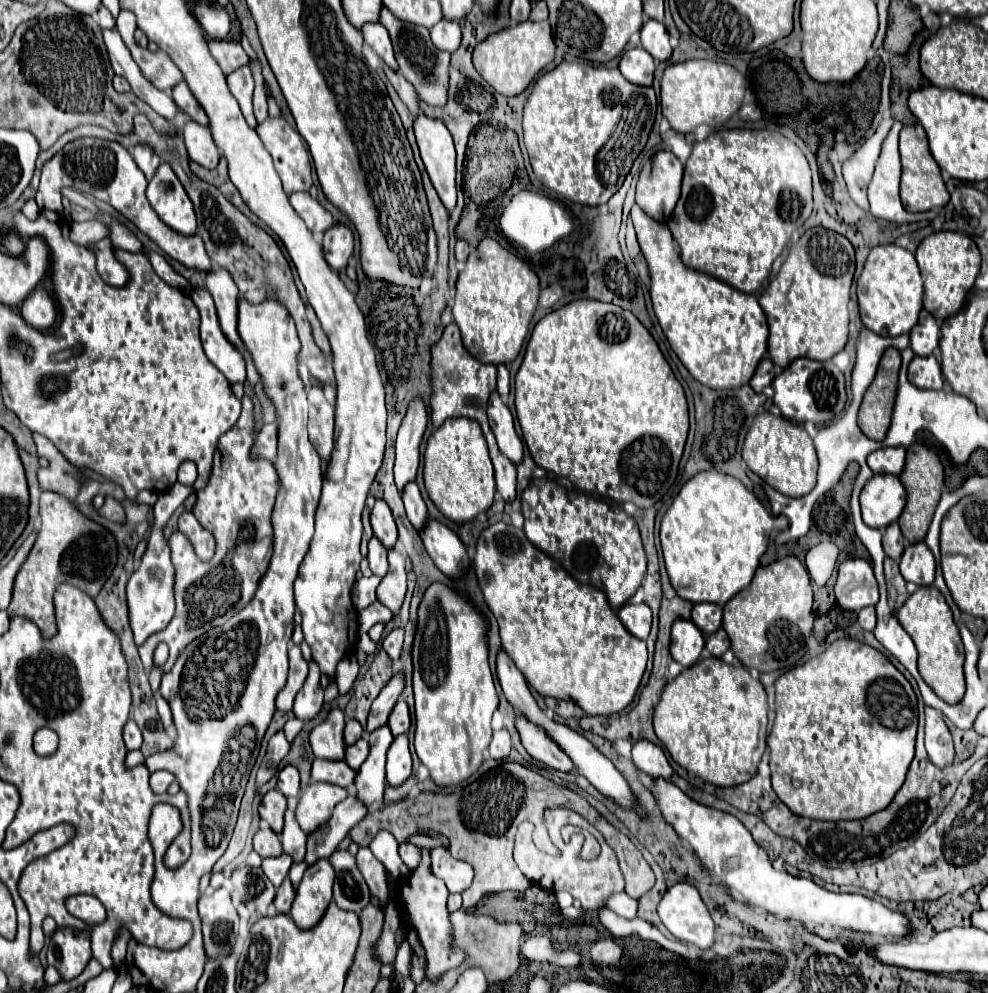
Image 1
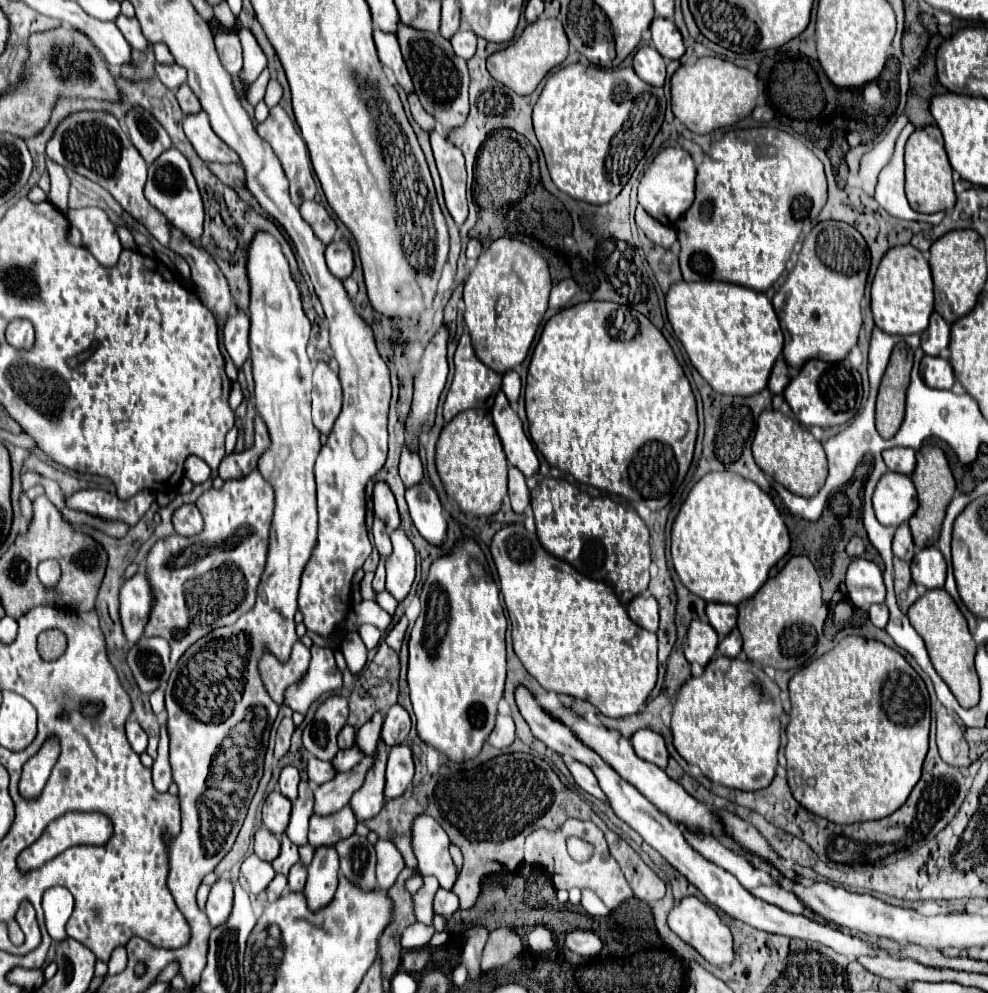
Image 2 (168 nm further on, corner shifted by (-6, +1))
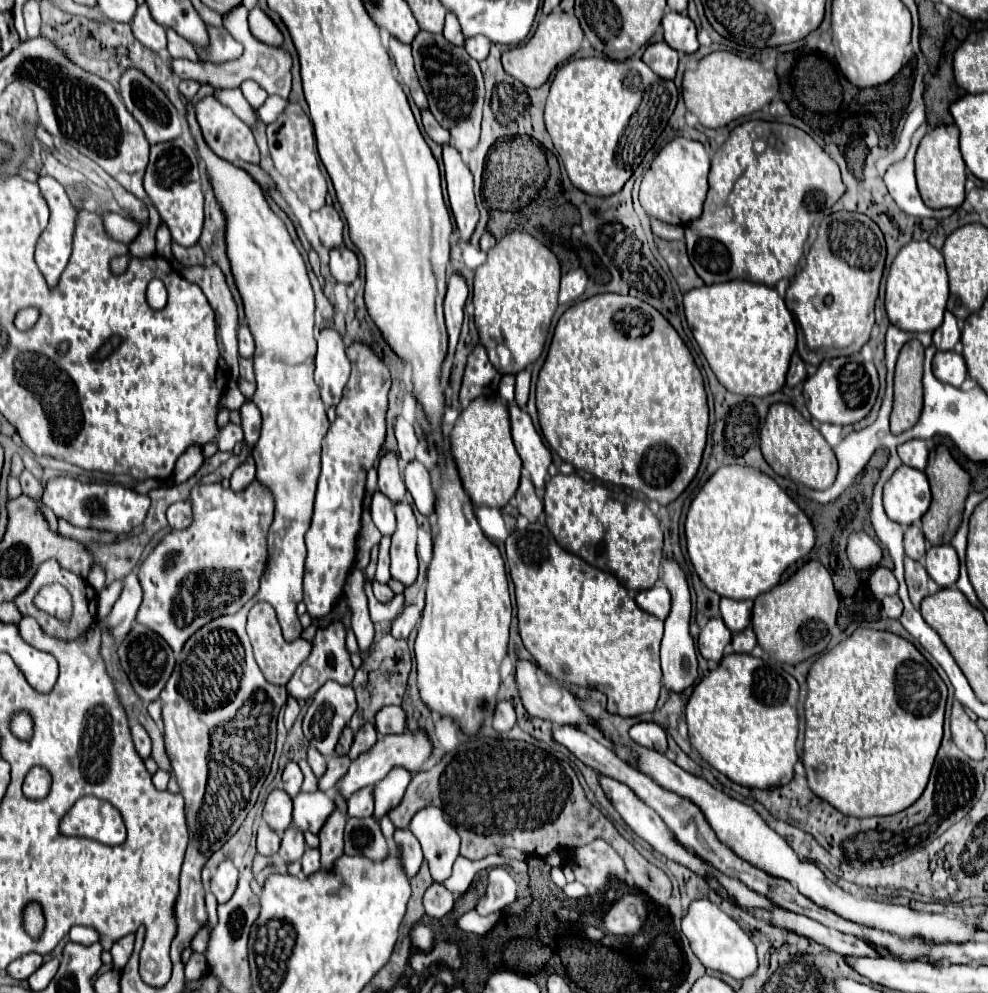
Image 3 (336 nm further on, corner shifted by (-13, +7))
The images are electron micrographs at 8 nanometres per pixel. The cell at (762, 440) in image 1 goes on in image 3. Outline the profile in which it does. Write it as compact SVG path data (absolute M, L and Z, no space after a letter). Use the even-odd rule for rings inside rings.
M774 403L770 407L766 423L762 427L760 449L768 465L778 475L798 481L810 489L828 489L836 479L838 463L832 447L826 443L822 433L790 403Z

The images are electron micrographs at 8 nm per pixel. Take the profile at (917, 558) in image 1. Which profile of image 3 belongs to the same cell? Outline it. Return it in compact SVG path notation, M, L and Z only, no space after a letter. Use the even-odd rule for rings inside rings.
M952 545L930 547L926 553L926 571L942 589L952 587L960 575L960 561L954 547Z

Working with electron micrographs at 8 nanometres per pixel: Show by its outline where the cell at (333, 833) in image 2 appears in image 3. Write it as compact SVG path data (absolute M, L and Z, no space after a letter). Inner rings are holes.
M300 793L294 799L294 813L292 821L300 831L312 831L314 835L322 829L324 821L332 813L334 799L328 793Z

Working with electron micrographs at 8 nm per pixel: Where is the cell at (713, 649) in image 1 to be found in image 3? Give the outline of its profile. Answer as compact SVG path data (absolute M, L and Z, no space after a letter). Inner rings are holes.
M752 627L740 631L740 633L736 633L736 635L732 637L732 649L734 649L736 653L750 653L750 651L756 647L756 643L758 643L758 641L756 641L756 635L754 635Z

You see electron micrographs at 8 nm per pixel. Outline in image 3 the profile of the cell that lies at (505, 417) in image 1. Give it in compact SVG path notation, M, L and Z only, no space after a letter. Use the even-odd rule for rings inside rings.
M518 405L510 407L510 421L512 421L512 437L518 449L518 455L528 471L536 489L544 489L548 479L548 467L552 463L552 455L544 445L542 437L538 435L530 415L522 411Z

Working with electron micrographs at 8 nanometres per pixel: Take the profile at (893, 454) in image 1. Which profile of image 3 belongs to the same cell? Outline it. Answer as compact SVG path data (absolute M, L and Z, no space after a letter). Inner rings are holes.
M910 439L898 447L898 455L908 467L924 469L928 463L928 447L922 439Z

